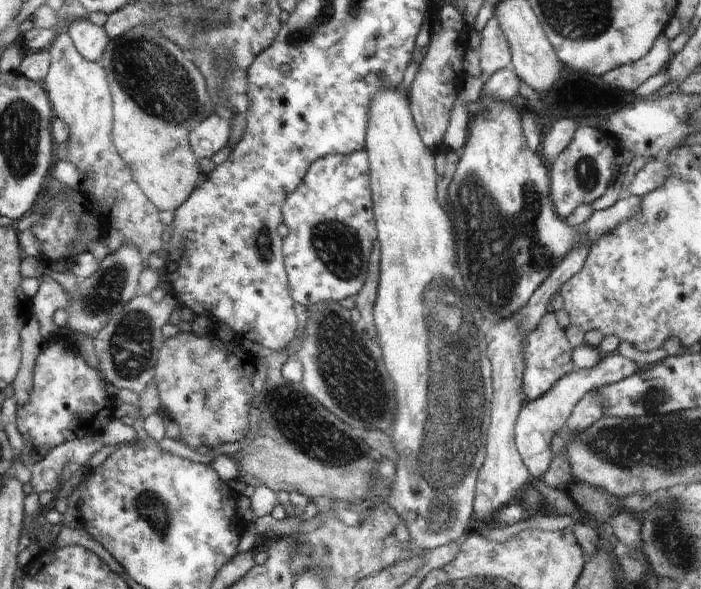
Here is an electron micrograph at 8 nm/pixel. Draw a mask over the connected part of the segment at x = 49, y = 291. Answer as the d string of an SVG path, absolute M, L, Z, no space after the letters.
M44 275L37 294L30 300L32 300L32 314L38 319L40 335L47 341L60 329L53 320L54 312L69 308L72 299L56 280Z

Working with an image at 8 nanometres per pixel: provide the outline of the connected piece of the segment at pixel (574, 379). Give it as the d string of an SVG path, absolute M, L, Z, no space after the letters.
M618 352L606 354L606 357L596 368L589 371L576 369L554 383L554 387L543 397L526 402L520 409L515 422L514 434L517 451L529 470L531 480L542 479L550 468L554 457L550 446L551 436L566 424L568 417L582 397L593 388L617 383L632 376L638 371L638 368L634 361L623 357Z

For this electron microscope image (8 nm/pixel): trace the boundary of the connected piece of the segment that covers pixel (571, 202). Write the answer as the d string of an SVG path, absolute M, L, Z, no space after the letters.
M586 125L579 126L567 144L567 147L552 160L549 168L550 176L550 198L557 214L566 219L578 206L582 204L592 204L598 200L606 191L611 183L613 167L615 166L615 157L618 156L621 146L617 145L608 135L608 132L597 129L596 127Z

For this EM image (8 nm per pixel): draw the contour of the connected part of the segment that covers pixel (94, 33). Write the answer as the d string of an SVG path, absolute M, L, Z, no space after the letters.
M88 19L70 21L66 23L68 34L72 38L78 51L85 59L98 63L103 56L108 42L107 32L98 25L93 25Z

